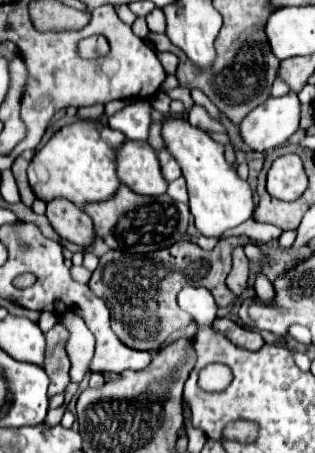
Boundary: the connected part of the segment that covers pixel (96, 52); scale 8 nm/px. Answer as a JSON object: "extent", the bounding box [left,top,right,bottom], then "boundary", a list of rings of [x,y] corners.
{"extent":[79,35,109,59],"boundary":[[[91,35],[91,37],[79,41],[79,55],[83,59],[97,59],[107,53],[109,53],[109,45],[103,35]]]}

